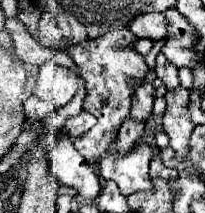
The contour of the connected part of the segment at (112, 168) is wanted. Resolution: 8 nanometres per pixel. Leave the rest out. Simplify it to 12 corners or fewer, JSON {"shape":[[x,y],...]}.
{"shape":[[150,144],[100,160],[100,176],[124,196],[150,190]]}

